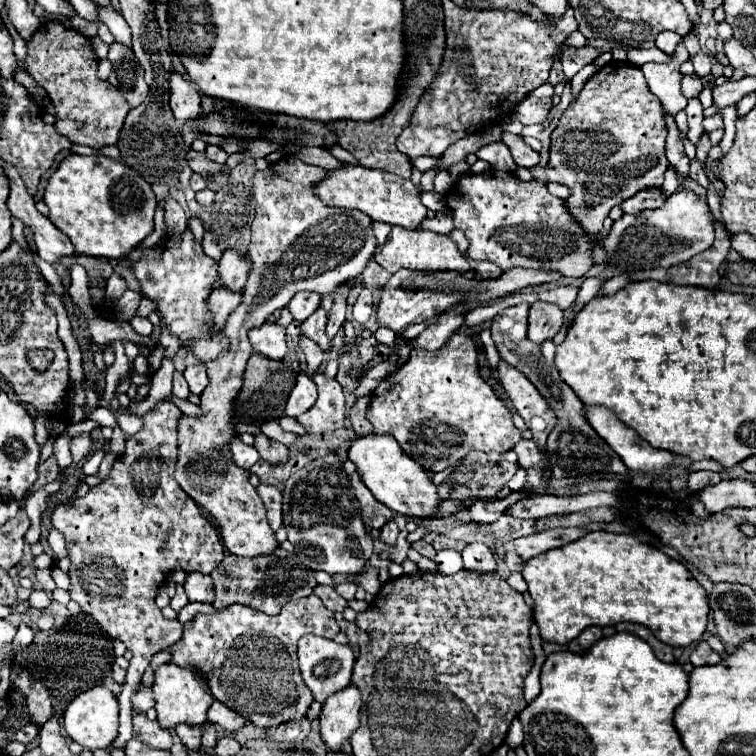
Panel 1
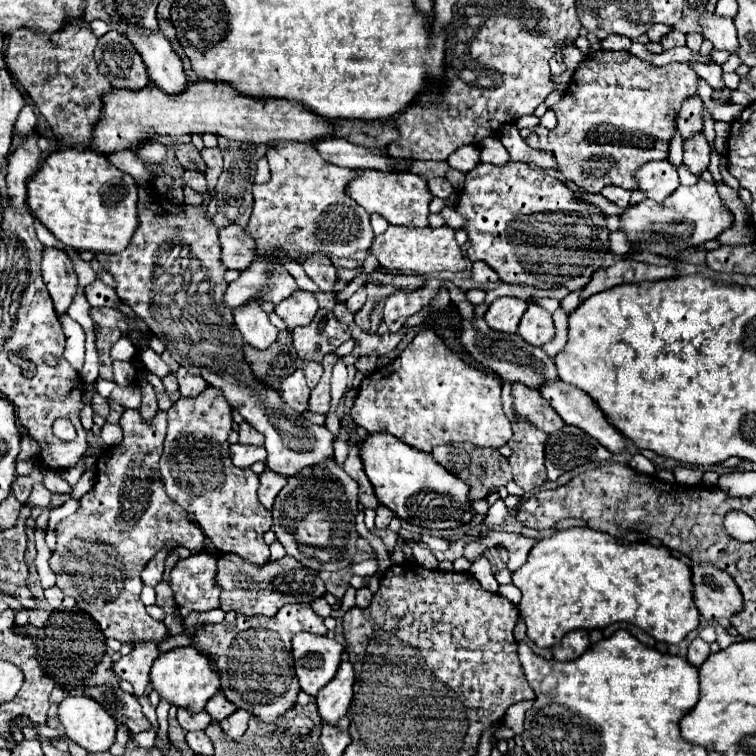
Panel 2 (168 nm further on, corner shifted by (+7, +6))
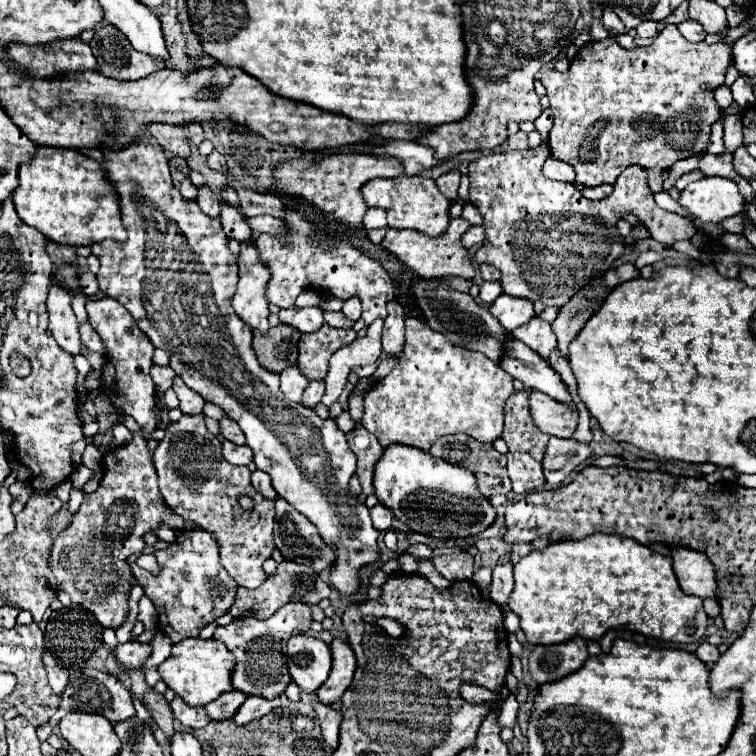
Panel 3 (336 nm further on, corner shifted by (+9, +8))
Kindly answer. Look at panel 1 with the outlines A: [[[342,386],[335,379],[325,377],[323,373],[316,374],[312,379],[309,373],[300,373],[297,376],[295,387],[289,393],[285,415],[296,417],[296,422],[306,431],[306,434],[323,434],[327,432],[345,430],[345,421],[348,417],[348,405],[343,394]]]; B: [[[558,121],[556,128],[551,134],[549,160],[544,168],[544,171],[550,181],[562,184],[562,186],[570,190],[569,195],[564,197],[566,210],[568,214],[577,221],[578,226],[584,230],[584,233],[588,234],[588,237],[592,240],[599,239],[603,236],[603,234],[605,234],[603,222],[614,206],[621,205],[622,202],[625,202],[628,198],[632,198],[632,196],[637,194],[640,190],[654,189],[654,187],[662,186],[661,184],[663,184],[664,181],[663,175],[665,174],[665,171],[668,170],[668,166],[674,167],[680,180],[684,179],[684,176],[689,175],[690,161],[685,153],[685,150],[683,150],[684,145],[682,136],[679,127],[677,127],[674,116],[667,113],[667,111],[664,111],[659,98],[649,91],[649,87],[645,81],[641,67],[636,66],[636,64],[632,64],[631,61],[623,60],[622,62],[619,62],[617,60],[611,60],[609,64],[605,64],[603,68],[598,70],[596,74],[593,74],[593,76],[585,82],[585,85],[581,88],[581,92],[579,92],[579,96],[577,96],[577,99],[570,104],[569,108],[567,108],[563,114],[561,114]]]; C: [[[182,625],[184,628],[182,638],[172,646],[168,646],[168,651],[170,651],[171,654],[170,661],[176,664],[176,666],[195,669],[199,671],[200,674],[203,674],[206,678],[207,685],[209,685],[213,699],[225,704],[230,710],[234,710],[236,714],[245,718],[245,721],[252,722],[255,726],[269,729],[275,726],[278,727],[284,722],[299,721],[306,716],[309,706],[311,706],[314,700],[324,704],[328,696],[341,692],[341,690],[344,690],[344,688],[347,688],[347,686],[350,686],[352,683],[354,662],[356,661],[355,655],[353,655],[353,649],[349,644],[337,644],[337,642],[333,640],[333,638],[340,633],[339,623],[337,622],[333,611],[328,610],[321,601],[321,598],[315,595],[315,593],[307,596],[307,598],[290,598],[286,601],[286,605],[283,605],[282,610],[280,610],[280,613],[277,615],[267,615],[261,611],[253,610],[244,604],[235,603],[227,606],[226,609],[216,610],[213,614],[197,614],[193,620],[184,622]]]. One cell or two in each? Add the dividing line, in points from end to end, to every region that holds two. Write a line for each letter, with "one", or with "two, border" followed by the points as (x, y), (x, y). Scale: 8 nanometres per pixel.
A: two, border (312, 379), (317, 390), (316, 400), (309, 409), (296, 417)
B: two, border (664, 111), (663, 116), (666, 125), (665, 157), (670, 165)
C: two, border (332, 639), (317, 634), (305, 634), (297, 643), (297, 668), (304, 684), (314, 699)

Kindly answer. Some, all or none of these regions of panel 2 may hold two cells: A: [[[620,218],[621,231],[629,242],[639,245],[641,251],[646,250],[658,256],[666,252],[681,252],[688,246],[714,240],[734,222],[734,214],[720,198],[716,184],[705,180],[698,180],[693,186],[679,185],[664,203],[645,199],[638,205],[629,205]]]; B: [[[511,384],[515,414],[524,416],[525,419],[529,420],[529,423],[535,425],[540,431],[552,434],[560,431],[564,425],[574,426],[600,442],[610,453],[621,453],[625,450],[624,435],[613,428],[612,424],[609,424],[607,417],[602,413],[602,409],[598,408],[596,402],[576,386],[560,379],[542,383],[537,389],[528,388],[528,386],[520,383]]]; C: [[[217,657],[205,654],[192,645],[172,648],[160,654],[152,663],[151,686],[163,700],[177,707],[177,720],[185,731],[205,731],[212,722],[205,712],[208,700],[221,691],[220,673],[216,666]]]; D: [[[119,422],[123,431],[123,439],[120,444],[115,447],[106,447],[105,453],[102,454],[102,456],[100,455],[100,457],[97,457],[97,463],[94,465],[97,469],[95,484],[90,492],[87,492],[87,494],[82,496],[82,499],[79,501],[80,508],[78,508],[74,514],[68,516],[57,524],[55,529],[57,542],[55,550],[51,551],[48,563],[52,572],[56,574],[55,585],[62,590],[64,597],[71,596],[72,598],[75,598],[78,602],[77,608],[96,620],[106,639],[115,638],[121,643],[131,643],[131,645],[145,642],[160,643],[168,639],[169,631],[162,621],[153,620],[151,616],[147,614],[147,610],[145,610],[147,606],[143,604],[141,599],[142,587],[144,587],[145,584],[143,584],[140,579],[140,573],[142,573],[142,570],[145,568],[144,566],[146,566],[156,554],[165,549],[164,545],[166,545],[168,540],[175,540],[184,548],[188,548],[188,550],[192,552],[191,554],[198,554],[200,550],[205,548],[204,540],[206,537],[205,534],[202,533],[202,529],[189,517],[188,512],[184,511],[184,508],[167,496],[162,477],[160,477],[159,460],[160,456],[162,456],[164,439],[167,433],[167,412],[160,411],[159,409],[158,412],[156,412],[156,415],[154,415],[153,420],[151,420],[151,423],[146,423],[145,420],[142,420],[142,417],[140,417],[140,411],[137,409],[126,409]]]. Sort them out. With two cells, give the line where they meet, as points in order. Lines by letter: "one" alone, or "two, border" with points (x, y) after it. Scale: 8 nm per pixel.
A: one
B: two, border (537, 389), (551, 407), (565, 424)
C: two, border (177, 707), (185, 707), (191, 712), (204, 711)
D: one

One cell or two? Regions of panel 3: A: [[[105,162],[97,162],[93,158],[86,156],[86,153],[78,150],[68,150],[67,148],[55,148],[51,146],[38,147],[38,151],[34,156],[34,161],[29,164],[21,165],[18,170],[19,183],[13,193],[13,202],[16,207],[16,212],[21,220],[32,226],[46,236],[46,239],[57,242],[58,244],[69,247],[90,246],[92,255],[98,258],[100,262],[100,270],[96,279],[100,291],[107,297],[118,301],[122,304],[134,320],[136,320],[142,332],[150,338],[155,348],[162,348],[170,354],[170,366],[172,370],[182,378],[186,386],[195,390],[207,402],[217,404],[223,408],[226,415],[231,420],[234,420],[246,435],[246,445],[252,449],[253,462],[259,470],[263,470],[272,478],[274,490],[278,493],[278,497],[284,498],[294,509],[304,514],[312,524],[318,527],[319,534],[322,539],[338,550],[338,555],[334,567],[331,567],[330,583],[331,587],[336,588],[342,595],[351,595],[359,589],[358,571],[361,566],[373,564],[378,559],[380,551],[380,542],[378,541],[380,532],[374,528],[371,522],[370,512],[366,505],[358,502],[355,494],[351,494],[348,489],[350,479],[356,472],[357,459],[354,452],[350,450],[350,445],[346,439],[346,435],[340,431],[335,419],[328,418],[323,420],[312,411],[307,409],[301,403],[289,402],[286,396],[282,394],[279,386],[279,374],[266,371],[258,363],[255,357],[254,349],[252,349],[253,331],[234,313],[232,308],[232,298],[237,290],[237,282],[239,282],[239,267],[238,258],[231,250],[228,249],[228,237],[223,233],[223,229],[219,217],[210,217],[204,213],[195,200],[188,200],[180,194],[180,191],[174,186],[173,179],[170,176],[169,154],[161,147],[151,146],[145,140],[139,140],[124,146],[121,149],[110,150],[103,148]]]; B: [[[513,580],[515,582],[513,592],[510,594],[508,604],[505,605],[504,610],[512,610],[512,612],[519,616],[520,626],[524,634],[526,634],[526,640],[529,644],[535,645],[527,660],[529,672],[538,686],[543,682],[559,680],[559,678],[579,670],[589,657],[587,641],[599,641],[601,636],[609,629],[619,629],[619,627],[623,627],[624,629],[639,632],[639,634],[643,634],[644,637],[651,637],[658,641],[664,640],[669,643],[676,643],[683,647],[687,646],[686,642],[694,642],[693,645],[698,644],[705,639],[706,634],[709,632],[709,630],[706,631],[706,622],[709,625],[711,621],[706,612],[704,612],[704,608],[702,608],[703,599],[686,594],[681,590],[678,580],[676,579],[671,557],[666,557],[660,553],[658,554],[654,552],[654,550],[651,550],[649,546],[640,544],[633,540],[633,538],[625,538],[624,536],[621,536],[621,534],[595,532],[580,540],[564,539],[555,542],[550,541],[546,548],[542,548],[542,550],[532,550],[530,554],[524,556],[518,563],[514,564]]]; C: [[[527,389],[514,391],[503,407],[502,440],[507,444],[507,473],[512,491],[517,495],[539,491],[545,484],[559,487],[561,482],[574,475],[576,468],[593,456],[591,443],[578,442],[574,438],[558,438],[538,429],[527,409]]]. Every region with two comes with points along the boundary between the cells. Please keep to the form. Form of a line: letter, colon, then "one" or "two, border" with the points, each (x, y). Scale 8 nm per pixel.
A: two, border (103, 163), (119, 197), (121, 220), (127, 237), (123, 241), (103, 239), (91, 247)
B: two, border (587, 640), (584, 637), (575, 636), (559, 643), (535, 645)
C: two, border (551, 436), (546, 443), (542, 456), (542, 471), (546, 483)

